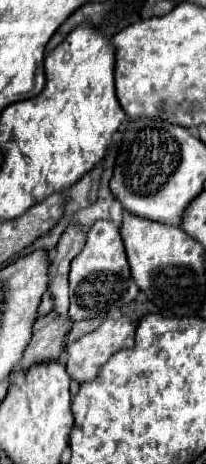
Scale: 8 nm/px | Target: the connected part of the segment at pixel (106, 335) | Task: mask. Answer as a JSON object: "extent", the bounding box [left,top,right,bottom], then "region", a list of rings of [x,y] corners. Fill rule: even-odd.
{"extent":[66,318,136,384],"region":[[[106,318],[94,332],[84,334],[80,340],[70,342],[70,346],[66,348],[68,352],[68,362],[66,362],[66,370],[72,376],[72,380],[84,384],[84,382],[92,382],[98,376],[98,370],[102,368],[102,364],[106,364],[106,360],[116,354],[122,348],[132,348],[134,346],[134,332],[136,332],[136,324],[126,318]]]}

